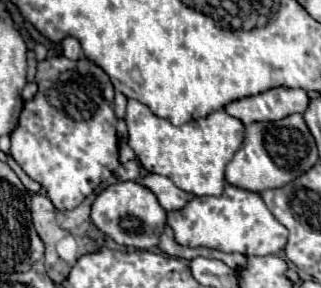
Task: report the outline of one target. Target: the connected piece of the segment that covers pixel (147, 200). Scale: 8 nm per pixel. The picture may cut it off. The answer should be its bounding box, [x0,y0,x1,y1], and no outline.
[90,181,166,249]

